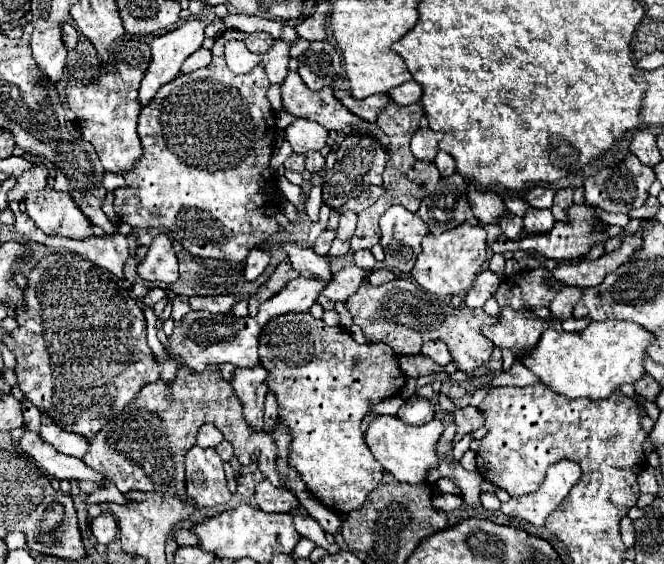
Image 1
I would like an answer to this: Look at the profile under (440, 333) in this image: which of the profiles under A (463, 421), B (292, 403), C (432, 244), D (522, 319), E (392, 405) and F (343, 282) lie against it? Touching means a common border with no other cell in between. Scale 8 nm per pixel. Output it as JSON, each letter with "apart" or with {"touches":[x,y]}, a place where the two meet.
{"A":"apart","B":{"touches":[387,344]},"C":{"touches":[427,291]},"D":{"touches":[485,335]},"E":"apart","F":{"touches":[353,293]}}

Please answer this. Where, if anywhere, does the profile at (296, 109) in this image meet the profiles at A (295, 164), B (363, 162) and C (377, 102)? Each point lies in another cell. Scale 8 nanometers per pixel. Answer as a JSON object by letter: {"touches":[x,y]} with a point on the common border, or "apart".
{"A":"apart","B":{"touches":[368,135]},"C":{"touches":[353,113]}}

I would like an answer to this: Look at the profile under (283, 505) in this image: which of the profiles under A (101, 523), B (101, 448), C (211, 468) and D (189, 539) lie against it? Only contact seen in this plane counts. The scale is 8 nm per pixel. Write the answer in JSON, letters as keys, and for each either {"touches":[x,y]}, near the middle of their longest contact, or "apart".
{"A":"apart","B":{"touches":[273,484]},"C":"apart","D":"apart"}

